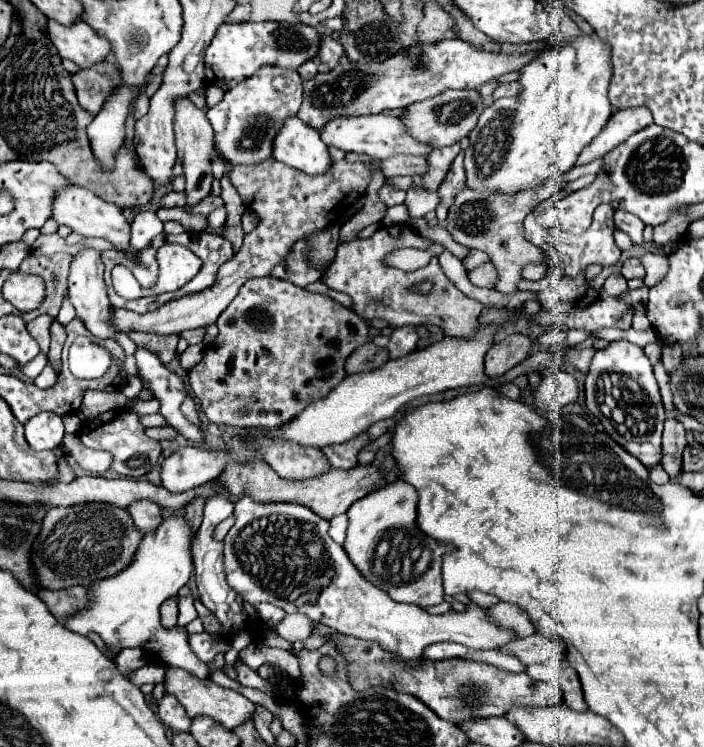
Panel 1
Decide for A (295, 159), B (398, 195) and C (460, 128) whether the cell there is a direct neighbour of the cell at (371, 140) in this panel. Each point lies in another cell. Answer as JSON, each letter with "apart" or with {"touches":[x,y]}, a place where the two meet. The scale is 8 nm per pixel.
{"A":{"touches":[321,139]},"B":"apart","C":{"touches":[411,135]}}

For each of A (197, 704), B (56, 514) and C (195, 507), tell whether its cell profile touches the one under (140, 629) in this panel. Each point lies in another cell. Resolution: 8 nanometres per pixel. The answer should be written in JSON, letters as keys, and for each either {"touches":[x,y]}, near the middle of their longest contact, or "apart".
{"A":{"touches":[179,668]},"B":{"touches":[123,569]},"C":{"touches":[188,525]}}

